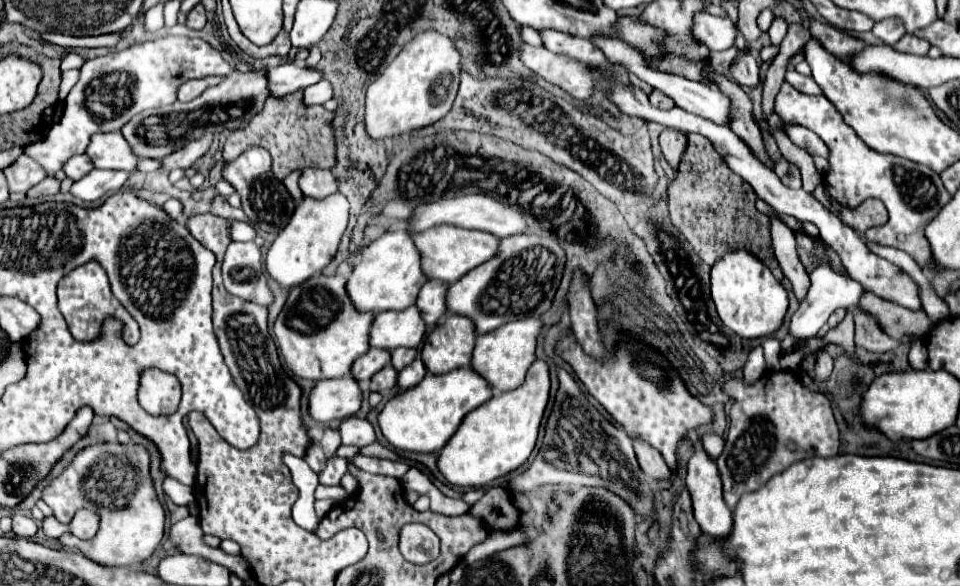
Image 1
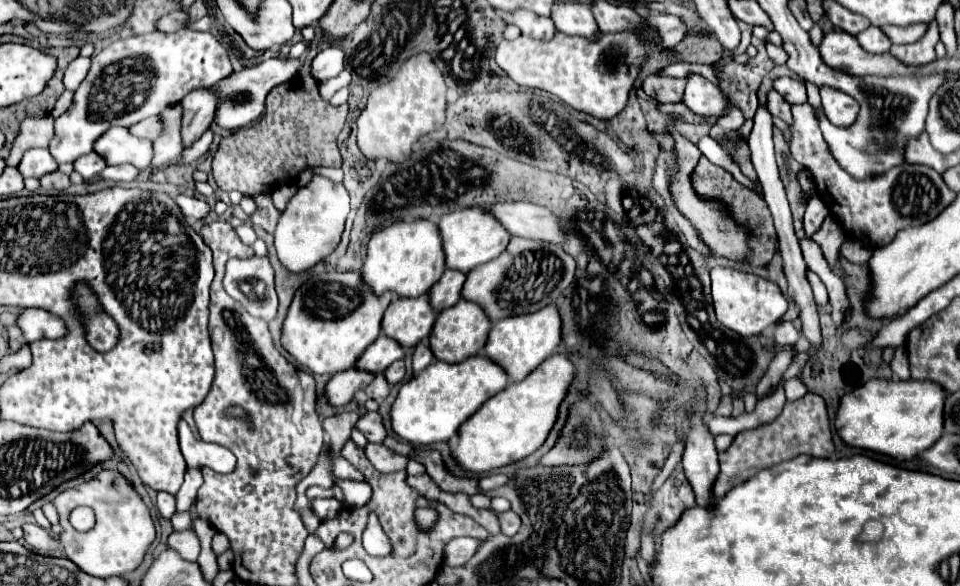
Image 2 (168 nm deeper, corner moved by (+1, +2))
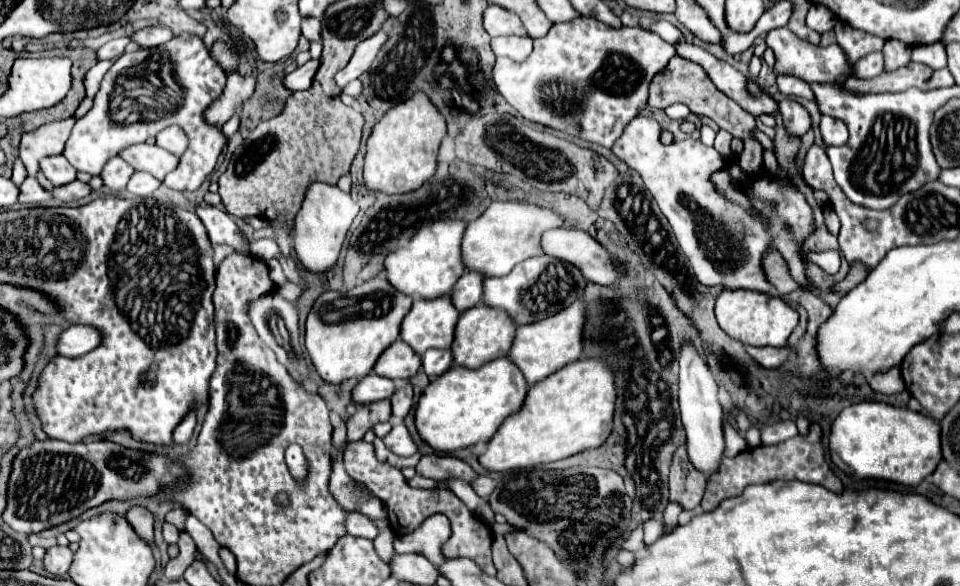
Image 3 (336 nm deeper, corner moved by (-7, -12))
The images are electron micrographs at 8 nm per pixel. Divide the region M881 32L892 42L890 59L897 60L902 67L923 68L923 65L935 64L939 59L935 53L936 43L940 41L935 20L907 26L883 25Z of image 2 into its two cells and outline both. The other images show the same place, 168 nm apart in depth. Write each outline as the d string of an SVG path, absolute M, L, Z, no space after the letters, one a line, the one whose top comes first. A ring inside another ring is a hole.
M932 20L927 23L924 36L918 41L906 45L891 45L890 59L897 60L902 67L907 68L923 68L923 65L935 64L939 59L935 53L938 41L940 41L938 22Z
M913 24L907 26L883 25L881 32L892 42L892 45L911 44L924 36L927 24Z

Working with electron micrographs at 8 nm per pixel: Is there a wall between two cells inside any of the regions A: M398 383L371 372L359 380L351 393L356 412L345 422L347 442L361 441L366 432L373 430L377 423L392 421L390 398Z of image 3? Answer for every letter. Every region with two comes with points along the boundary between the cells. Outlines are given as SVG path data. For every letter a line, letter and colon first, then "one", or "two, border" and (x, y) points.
A: two, border (389, 398), (373, 400), (357, 406)

